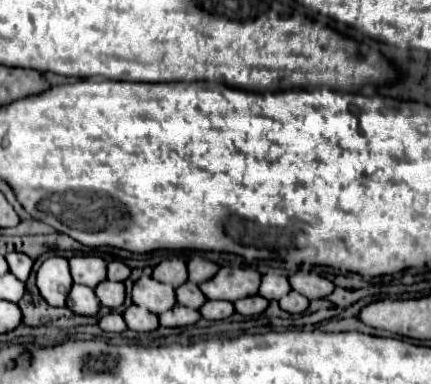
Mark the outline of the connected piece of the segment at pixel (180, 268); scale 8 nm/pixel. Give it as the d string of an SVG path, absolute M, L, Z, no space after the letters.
M172 258L172 260L164 260L154 268L152 274L158 282L170 284L170 286L180 286L188 280L188 270L186 270L186 262L182 258Z

